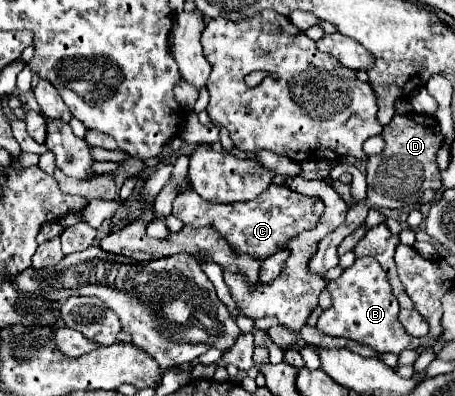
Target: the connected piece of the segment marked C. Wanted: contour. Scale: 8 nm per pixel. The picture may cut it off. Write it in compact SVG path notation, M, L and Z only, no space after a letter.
M270 186L262 196L250 202L238 202L238 204L210 204L202 196L198 196L194 190L184 190L176 196L172 214L182 220L184 224L192 226L212 226L218 230L228 244L238 254L250 254L258 260L264 260L272 256L274 252L282 250L282 246L296 236L298 232L310 230L318 224L318 216L322 214L322 202L302 196L298 192L290 192L286 186Z

